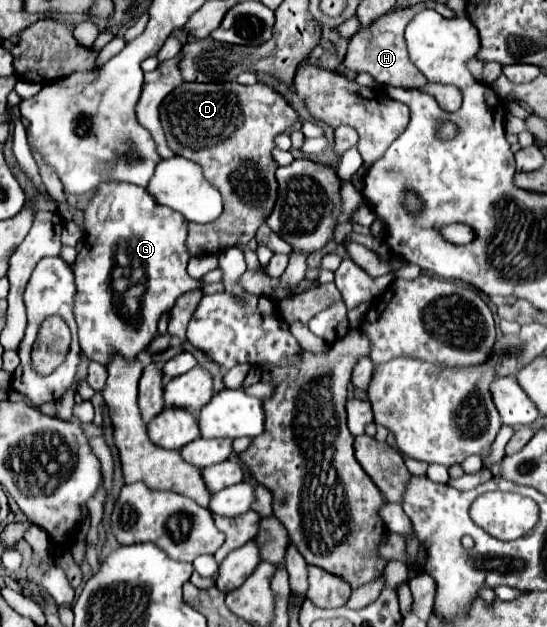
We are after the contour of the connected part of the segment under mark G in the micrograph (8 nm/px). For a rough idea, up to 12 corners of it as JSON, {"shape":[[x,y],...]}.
{"shape":[[141,186],[85,208],[79,342],[135,362],[201,288],[189,222]]}

